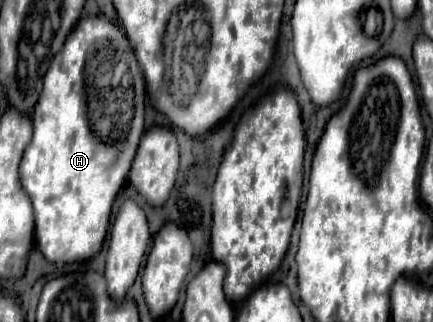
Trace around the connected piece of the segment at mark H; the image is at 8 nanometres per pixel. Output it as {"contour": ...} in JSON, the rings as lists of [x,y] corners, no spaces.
{"contour":[[[86,16],[74,26],[44,76],[42,96],[32,114],[34,136],[20,162],[20,182],[34,206],[36,244],[50,262],[86,260],[100,250],[114,198],[124,186],[136,154],[134,146],[106,144],[90,130],[82,72],[88,48],[98,40],[112,40],[118,42],[118,48],[126,48],[122,28],[104,16]]]}

